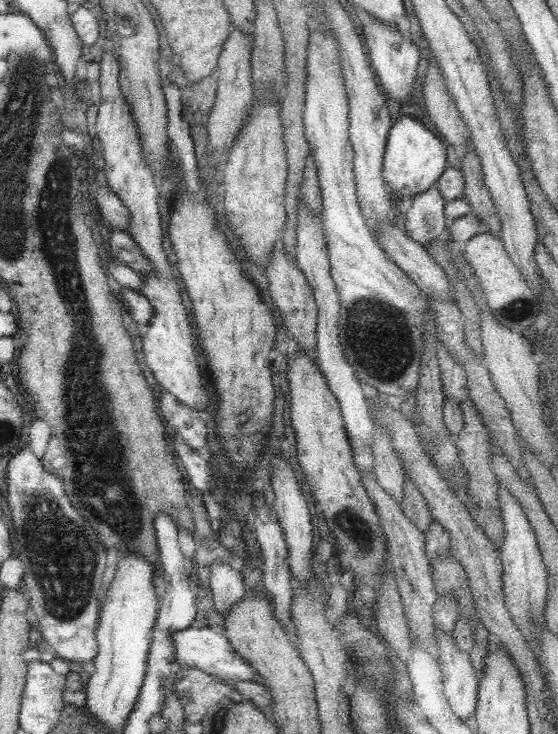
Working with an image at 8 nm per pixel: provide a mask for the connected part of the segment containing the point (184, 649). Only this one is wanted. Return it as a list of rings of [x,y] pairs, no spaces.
[[[185,627],[183,630],[172,632],[173,659],[179,665],[179,669],[195,669],[202,671],[223,682],[233,686],[233,691],[248,700],[259,712],[267,718],[271,718],[270,695],[267,689],[258,684],[257,673],[243,661],[236,651],[231,649],[223,632],[211,630],[209,627]]]

